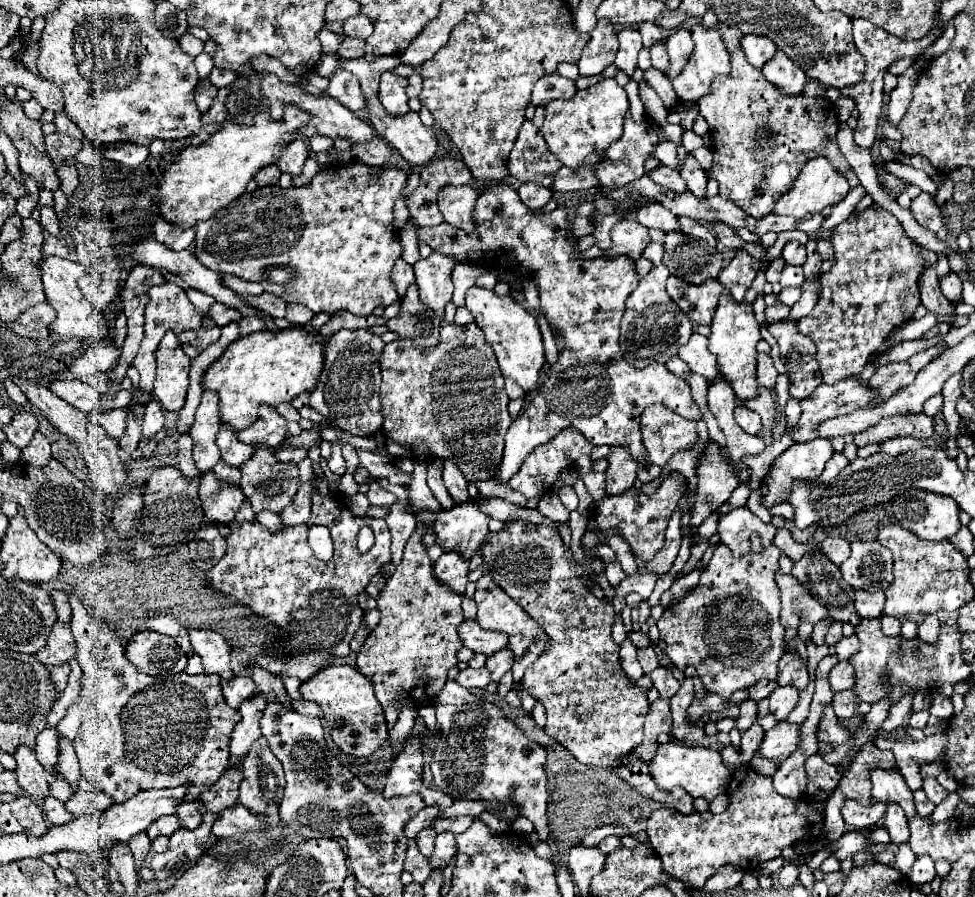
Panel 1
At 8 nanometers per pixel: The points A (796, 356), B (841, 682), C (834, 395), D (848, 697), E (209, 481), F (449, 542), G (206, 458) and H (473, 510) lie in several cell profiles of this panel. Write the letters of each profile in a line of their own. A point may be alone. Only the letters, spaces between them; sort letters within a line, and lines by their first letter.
A
B
C
D
E
F H
G

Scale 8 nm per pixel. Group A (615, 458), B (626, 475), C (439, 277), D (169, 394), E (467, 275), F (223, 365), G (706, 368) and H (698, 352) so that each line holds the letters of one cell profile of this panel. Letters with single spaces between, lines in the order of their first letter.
A B
C
D
E
F
G H

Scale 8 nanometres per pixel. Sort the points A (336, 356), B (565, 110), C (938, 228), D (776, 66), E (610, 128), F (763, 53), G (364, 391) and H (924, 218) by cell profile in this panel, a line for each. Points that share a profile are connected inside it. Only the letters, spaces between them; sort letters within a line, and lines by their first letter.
A G
B E
C H
D
F

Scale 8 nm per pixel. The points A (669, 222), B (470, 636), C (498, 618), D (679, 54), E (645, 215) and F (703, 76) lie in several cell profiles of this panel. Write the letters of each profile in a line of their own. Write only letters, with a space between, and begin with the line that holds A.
A E
B
C
D
F

